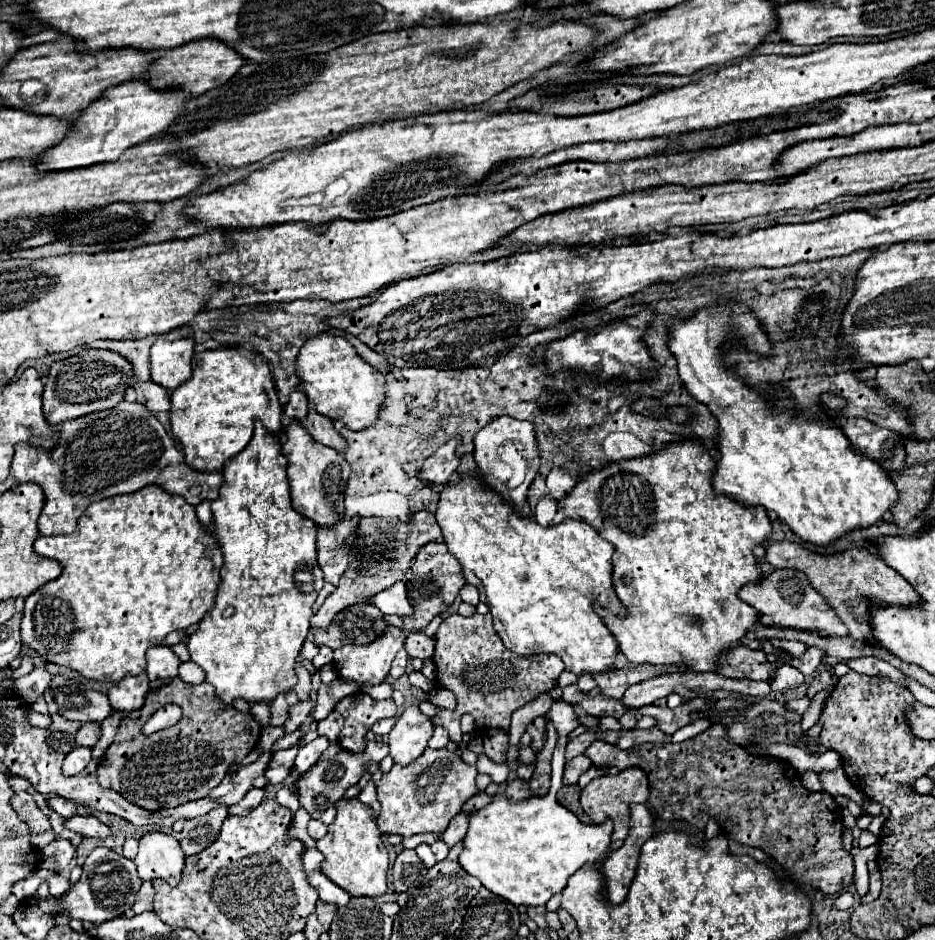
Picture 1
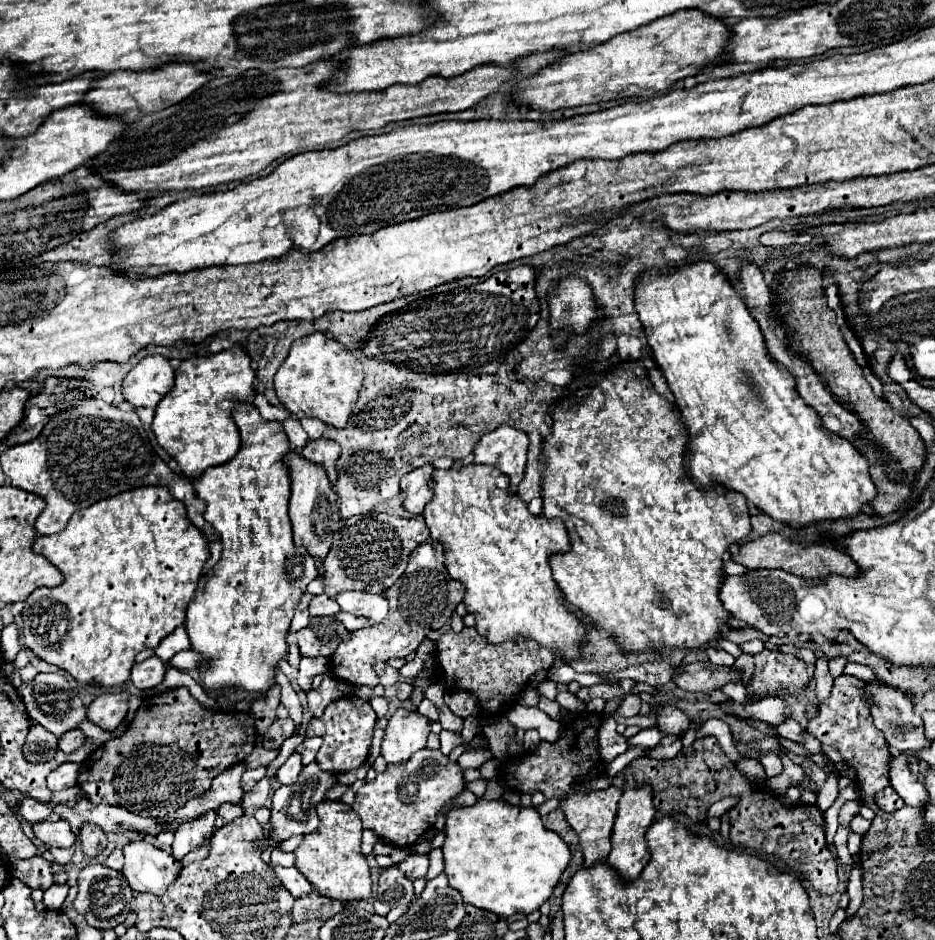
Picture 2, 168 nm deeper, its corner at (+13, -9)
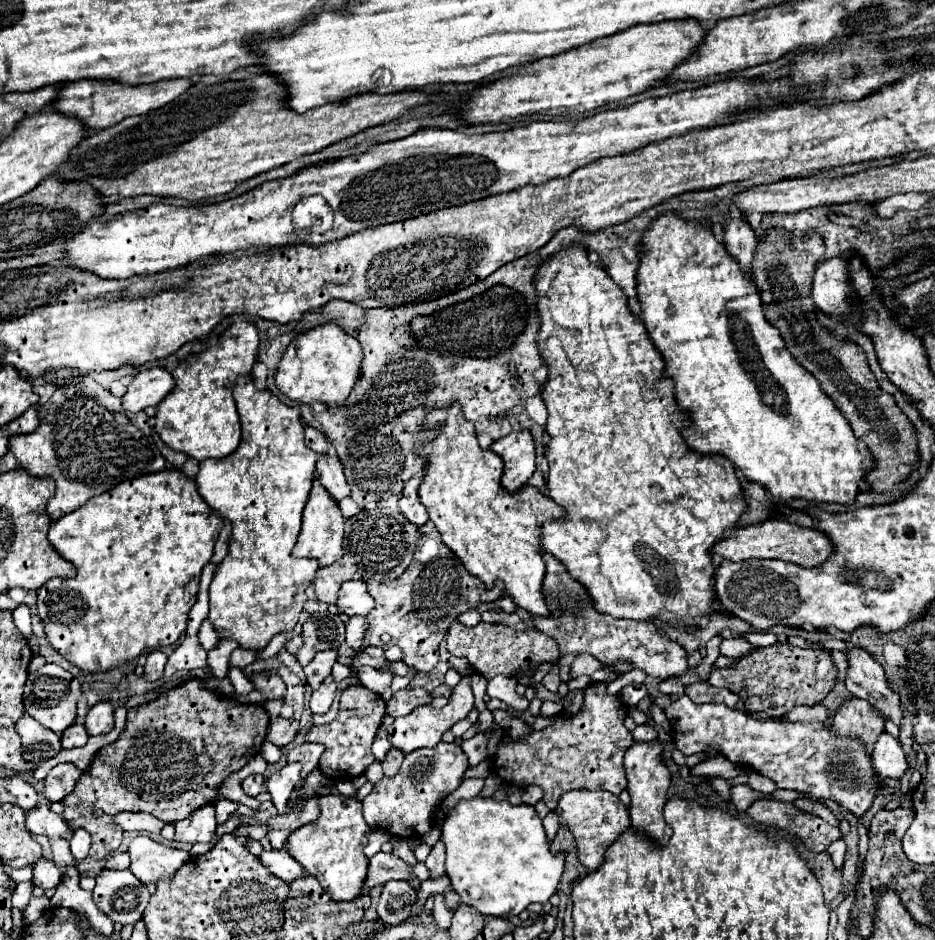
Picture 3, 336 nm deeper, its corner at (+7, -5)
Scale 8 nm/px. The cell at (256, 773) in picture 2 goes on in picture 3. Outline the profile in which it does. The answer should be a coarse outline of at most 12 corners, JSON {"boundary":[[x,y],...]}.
{"boundary":[[248,776],[242,790],[248,796],[258,796],[264,786],[264,776]]}

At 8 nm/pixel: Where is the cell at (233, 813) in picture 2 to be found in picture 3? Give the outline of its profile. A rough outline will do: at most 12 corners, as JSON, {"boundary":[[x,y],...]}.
{"boundary":[[216,800],[216,822],[224,824],[236,812],[232,800]]}

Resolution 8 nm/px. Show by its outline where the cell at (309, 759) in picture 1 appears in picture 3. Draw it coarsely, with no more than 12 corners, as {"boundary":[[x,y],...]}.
{"boundary":[[286,764],[268,776],[266,788],[278,814],[288,810],[300,780],[300,764]]}

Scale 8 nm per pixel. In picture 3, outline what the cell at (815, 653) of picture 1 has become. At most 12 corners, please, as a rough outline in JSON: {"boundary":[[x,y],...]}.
{"boundary":[[754,648],[710,684],[782,718],[836,686],[828,650]]}

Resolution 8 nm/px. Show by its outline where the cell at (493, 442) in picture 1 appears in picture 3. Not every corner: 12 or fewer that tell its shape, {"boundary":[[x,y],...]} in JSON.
{"boundary":[[528,430],[496,440],[490,450],[504,460],[500,482],[522,488],[536,470]]}

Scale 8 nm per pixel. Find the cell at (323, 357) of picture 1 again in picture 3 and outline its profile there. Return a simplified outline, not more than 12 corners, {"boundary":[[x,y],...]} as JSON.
{"boundary":[[338,324],[298,334],[276,368],[294,402],[340,406],[362,348]]}

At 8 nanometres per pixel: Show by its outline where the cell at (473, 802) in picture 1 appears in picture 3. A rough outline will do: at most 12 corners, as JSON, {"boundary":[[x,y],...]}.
{"boundary":[[442,840],[430,850],[426,866],[430,878],[440,878],[444,870]]}

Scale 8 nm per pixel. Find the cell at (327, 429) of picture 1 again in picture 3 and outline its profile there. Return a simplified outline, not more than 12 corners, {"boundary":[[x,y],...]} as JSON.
{"boundary":[[320,456],[316,472],[334,502],[350,496],[336,456]]}

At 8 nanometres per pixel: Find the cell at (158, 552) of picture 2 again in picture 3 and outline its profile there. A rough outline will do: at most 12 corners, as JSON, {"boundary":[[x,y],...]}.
{"boundary":[[176,468],[54,520],[38,590],[96,674],[186,630],[222,516]]}

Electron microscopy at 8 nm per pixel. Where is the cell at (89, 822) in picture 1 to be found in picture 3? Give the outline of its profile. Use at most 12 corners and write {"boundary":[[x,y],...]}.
{"boundary":[[48,806],[26,812],[26,830],[44,836],[70,836],[62,816]]}

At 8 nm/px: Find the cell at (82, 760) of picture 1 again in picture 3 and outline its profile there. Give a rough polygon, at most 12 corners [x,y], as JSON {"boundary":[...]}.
{"boundary":[[58,764],[44,778],[44,796],[64,800],[76,786],[80,770]]}

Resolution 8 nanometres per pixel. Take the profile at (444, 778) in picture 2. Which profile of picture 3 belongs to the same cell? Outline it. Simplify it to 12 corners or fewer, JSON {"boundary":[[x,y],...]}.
{"boundary":[[458,744],[410,752],[362,800],[370,828],[414,840],[464,778]]}

